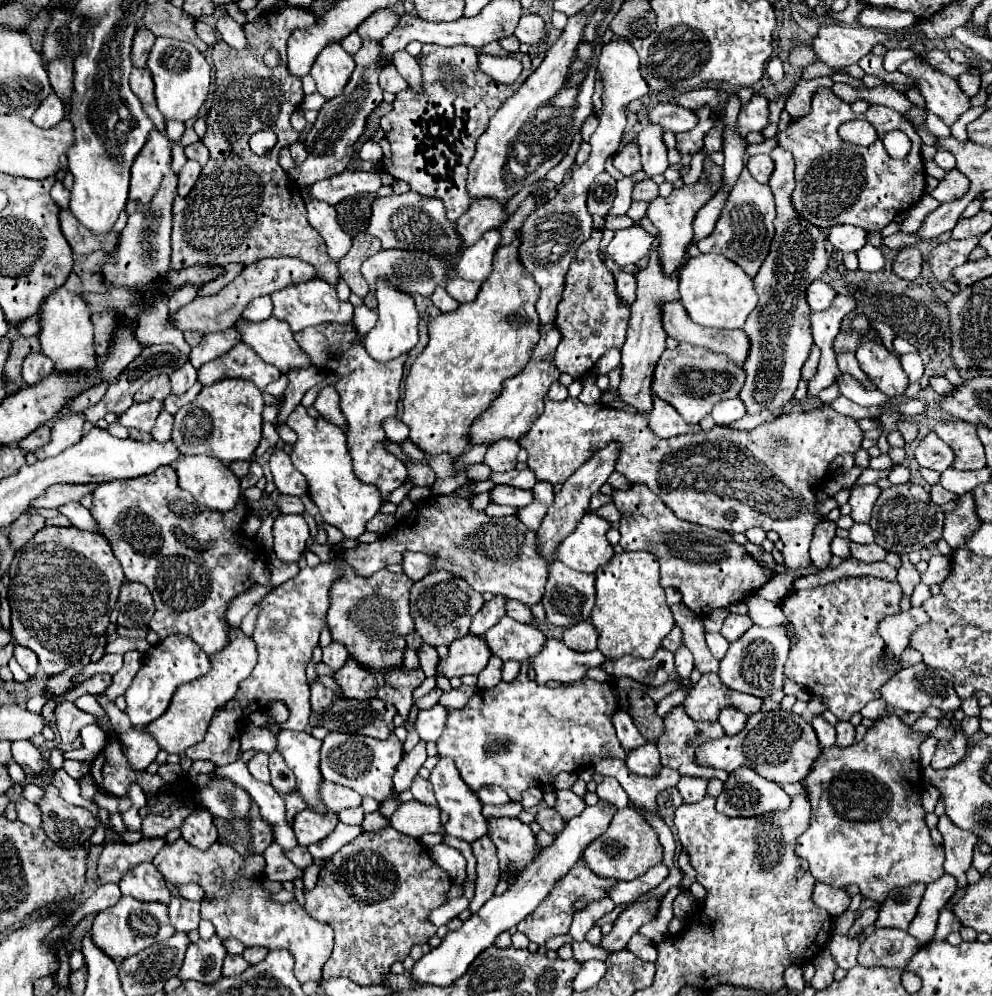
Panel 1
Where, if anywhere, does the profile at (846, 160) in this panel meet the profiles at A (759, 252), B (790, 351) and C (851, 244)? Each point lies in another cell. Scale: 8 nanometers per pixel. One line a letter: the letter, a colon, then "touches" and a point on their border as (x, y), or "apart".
A: apart
B: touches (793, 191)
C: touches (849, 224)

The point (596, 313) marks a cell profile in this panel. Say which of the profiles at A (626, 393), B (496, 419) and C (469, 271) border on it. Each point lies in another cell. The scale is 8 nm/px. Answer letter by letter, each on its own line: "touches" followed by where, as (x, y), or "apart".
A: touches (626, 327)
B: touches (556, 348)
C: apart

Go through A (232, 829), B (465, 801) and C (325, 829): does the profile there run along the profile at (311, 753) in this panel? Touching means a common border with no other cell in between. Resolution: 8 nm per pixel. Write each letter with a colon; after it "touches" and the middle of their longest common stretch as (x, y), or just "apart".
A: apart
B: apart
C: touches (318, 811)

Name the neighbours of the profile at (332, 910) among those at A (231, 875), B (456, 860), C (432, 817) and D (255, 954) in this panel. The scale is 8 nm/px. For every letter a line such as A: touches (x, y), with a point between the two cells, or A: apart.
A: touches (328, 925)
B: touches (439, 867)
C: touches (403, 833)
D: apart

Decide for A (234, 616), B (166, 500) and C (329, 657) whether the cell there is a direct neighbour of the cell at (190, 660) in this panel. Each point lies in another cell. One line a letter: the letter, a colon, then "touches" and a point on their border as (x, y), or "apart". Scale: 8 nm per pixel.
A: apart
B: touches (190, 639)
C: apart

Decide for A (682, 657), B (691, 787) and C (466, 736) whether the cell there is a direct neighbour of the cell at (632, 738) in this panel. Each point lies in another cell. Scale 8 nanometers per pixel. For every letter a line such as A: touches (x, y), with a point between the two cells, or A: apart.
A: apart
B: apart
C: touches (615, 732)

